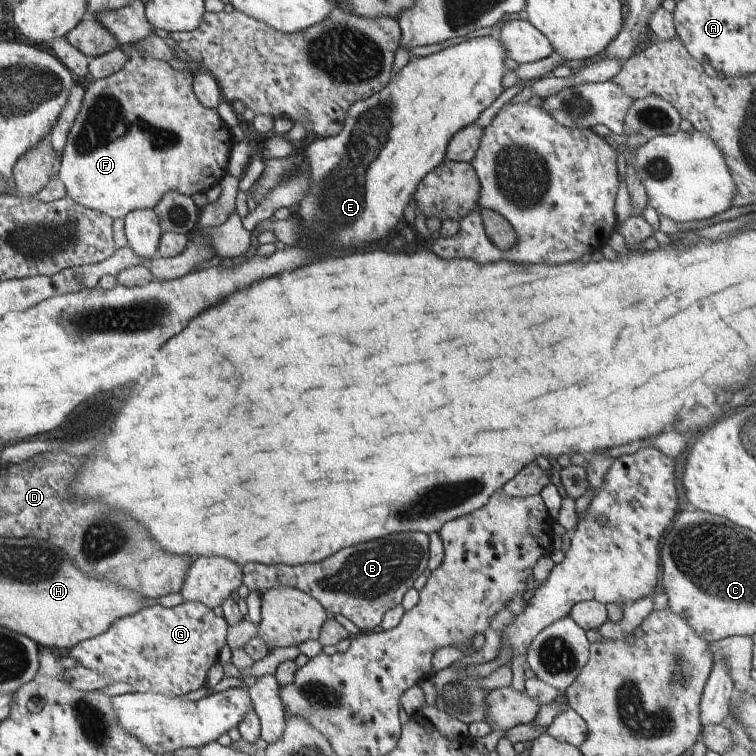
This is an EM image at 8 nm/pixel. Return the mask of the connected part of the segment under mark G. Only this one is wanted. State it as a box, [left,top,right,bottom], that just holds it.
[70,601,226,697]

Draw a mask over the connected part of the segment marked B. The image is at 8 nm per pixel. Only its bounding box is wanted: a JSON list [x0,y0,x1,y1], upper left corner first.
[242,533,430,632]

